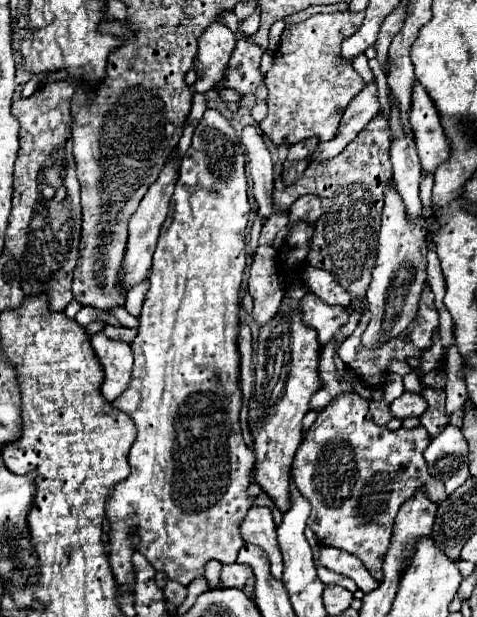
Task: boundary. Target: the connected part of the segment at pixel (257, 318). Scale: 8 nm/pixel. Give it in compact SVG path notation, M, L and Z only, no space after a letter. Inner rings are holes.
M259 245L249 271L249 293L255 301L251 317L259 327L263 327L277 313L283 299L283 285L277 273L275 257L277 251L273 247Z

